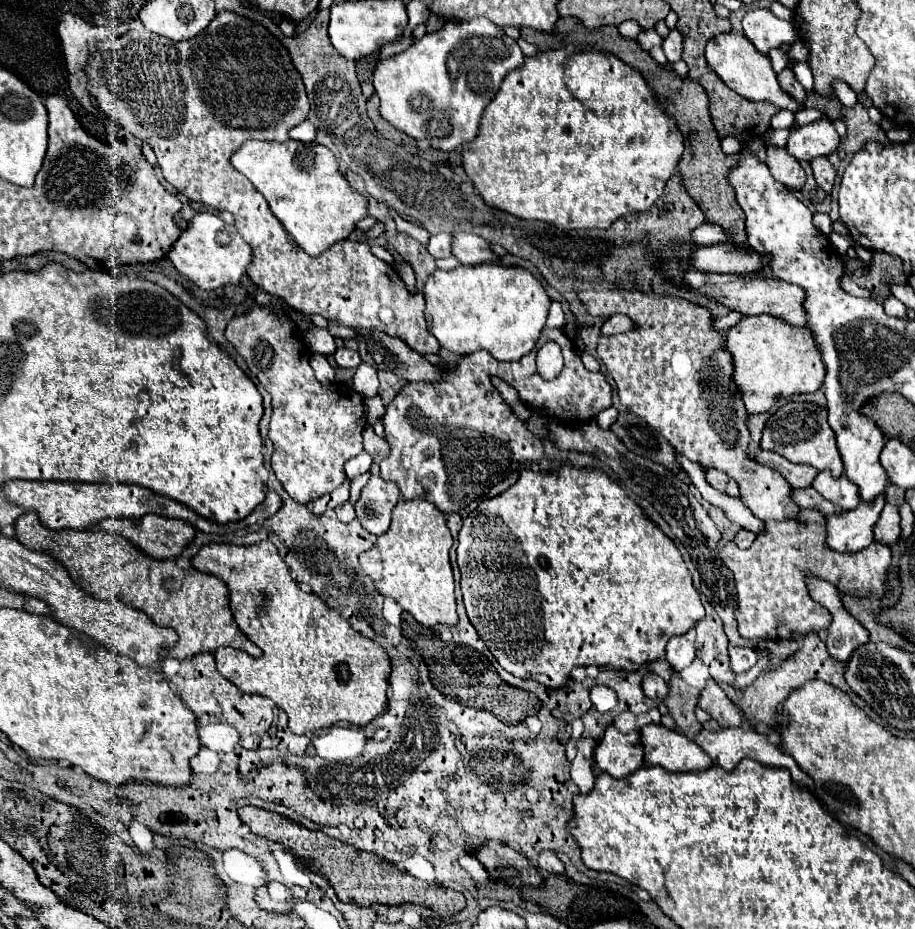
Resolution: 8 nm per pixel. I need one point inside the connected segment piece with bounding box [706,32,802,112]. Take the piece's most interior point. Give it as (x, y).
(734, 59)

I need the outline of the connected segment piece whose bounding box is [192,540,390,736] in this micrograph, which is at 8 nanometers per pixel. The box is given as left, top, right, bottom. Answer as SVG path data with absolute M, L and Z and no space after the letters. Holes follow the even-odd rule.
M262 540L254 546L210 542L192 558L192 566L228 584L238 628L264 652L262 658L252 658L242 650L218 648L214 654L218 672L242 692L272 698L288 714L294 734L318 734L336 722L366 726L384 712L390 678L386 650L356 634L322 598L302 592L272 542ZM252 618L260 620L260 630L250 628Z

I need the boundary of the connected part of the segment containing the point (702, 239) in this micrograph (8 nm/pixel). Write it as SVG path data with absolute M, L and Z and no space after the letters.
M710 222L696 228L692 238L694 238L694 242L698 242L702 246L716 244L716 242L728 242L728 244L732 242L732 236L728 236L728 232L722 226L716 226L716 224L710 224Z

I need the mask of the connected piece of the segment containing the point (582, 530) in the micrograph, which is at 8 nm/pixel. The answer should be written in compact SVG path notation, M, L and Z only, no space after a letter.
M562 466L556 472L535 472L529 468L520 471L520 478L506 492L480 502L476 512L472 512L458 534L458 562L496 562L496 574L536 574L536 594L540 594L540 618L544 618L544 646L540 646L540 658L536 658L536 670L532 670L532 680L548 686L560 688L570 678L574 666L616 666L618 670L638 670L646 662L664 658L666 642L670 636L686 634L700 618L704 618L704 604L698 590L692 584L690 570L682 560L680 550L652 520L644 516L640 506L626 496L626 492L614 484L608 474L596 468L574 468Z

